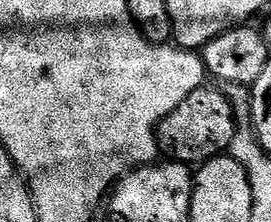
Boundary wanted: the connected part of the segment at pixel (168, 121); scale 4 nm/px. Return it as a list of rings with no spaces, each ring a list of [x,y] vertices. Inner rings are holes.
[[[201,86],[172,113],[166,114],[156,127],[159,151],[169,161],[189,166],[199,166],[216,156],[225,155],[232,147],[232,136],[238,127],[236,113],[227,95],[219,87]]]

